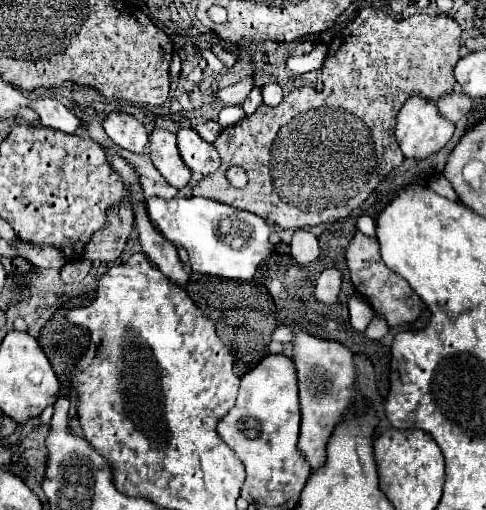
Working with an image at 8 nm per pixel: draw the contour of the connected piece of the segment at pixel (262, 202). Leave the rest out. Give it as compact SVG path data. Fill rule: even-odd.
M371 7L359 11L355 21L329 43L325 63L319 71L323 89L297 89L283 97L279 105L269 107L263 103L251 117L245 117L237 125L223 129L213 143L221 155L221 167L215 173L205 175L193 187L193 195L261 215L263 219L273 221L283 229L301 229L307 225L319 225L347 217L373 193L379 181L405 159L393 135L395 115L405 99L411 93L419 93L437 101L441 95L453 91L457 83L453 77L453 67L459 61L459 49L461 27L447 13L435 17L411 15L397 21L391 15ZM231 165L245 169L249 177L247 187L233 189L227 183L225 171Z

